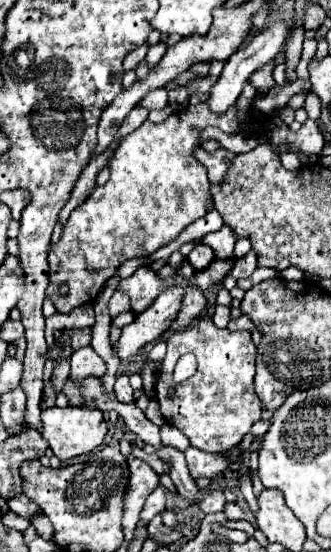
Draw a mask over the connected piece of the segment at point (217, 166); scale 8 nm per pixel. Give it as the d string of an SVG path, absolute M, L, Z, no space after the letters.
M201 146L195 148L193 156L207 168L207 176L209 176L211 184L219 184L219 182L223 180L227 168L231 166L231 160L235 158L235 154L229 152L229 150L225 150L225 148L219 148L217 152L209 154L209 152L205 152Z

